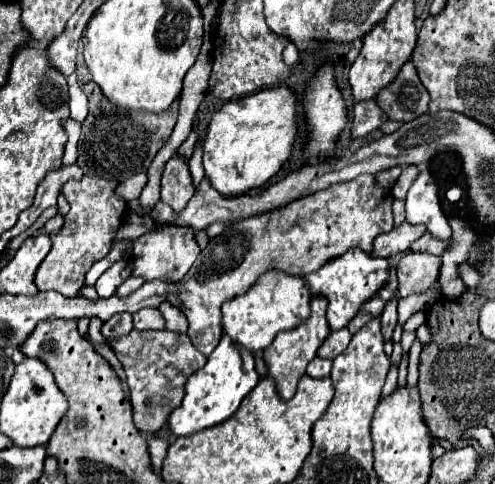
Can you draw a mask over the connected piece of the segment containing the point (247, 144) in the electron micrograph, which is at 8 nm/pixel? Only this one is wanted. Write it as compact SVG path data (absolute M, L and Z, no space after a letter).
M278 86L226 102L210 120L204 140L204 170L222 196L238 196L266 184L290 158L296 134L296 96Z

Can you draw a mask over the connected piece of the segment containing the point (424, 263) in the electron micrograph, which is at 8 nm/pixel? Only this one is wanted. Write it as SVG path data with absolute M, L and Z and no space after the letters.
M418 252L404 254L402 260L396 264L400 296L406 298L414 292L424 292L432 288L438 282L438 270L440 270L438 256Z

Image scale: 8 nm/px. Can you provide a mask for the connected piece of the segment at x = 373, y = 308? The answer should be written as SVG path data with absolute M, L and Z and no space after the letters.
M374 296L372 300L368 300L362 308L360 308L360 312L358 312L358 316L348 324L348 330L352 332L352 334L356 334L368 320L372 320L372 318L378 318L378 316L382 316L382 310L384 310L384 306L386 306L386 302L384 300L380 300L378 296Z

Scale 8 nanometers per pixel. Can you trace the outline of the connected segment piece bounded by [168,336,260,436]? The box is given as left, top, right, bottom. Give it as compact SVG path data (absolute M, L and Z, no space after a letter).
M222 336L216 350L208 356L206 366L196 374L192 374L190 380L186 382L184 400L168 418L170 432L174 436L190 436L228 420L238 410L242 398L256 386L258 380L260 376L254 368L252 352L248 352L248 348L240 348L240 344L234 344L228 336Z

